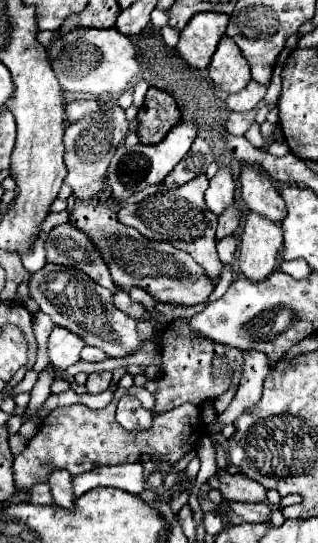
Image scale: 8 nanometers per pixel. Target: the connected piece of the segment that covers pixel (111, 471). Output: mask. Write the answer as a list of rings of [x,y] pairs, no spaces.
[[[134,462],[118,466],[98,466],[86,474],[72,478],[72,490],[76,496],[82,496],[84,492],[98,486],[110,486],[126,490],[130,494],[140,494],[146,488],[146,474],[142,464]]]

